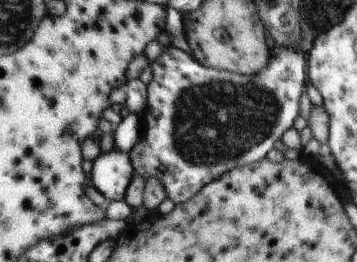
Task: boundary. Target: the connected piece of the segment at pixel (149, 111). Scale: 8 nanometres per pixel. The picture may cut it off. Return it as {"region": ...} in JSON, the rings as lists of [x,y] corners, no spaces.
{"region":[[[273,45],[271,51],[271,59],[267,61],[263,69],[252,75],[237,74],[236,72],[229,72],[228,70],[221,70],[218,68],[211,68],[202,65],[190,52],[182,51],[176,47],[168,47],[165,53],[162,53],[158,59],[151,63],[153,69],[153,78],[147,86],[147,101],[142,109],[141,117],[144,121],[144,131],[141,140],[132,148],[131,160],[135,167],[136,173],[140,174],[145,180],[150,178],[159,178],[166,188],[168,198],[174,204],[186,204],[195,195],[202,192],[208,184],[214,180],[218,180],[225,173],[237,167],[247,166],[248,164],[255,164],[260,161],[272,147],[274,143],[281,139],[281,136],[287,129],[293,127],[293,121],[298,117],[298,97],[304,91],[304,55],[302,49],[292,49],[292,47],[276,47]]]}

